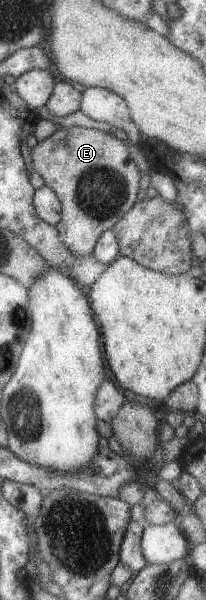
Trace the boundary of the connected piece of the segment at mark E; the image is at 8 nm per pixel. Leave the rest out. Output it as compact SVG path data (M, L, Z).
M80 125L59 127L54 133L43 135L32 148L34 170L40 174L44 184L55 191L62 204L61 220L55 225L61 240L75 253L75 256L87 256L94 251L99 237L114 226L133 208L139 196L139 180L142 173L137 164L129 157L131 152L126 141L111 133L90 129Z

